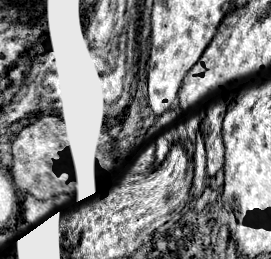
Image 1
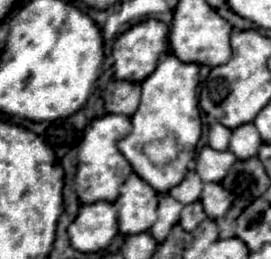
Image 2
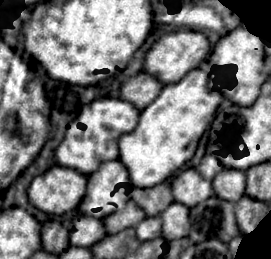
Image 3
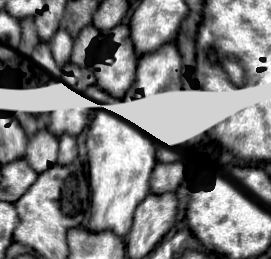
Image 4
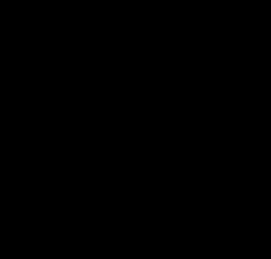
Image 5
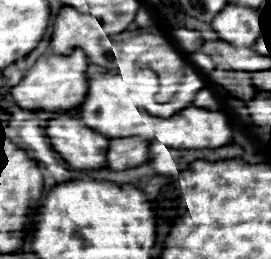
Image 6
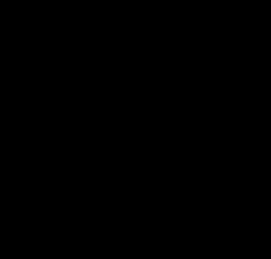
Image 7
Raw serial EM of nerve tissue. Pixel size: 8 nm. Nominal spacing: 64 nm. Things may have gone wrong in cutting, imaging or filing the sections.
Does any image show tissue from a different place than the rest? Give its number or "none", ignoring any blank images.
1

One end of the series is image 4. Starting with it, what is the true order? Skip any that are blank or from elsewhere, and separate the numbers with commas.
4, 3, 2, 6

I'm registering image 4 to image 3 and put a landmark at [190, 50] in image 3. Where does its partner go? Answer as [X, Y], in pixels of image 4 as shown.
[141, 236]

